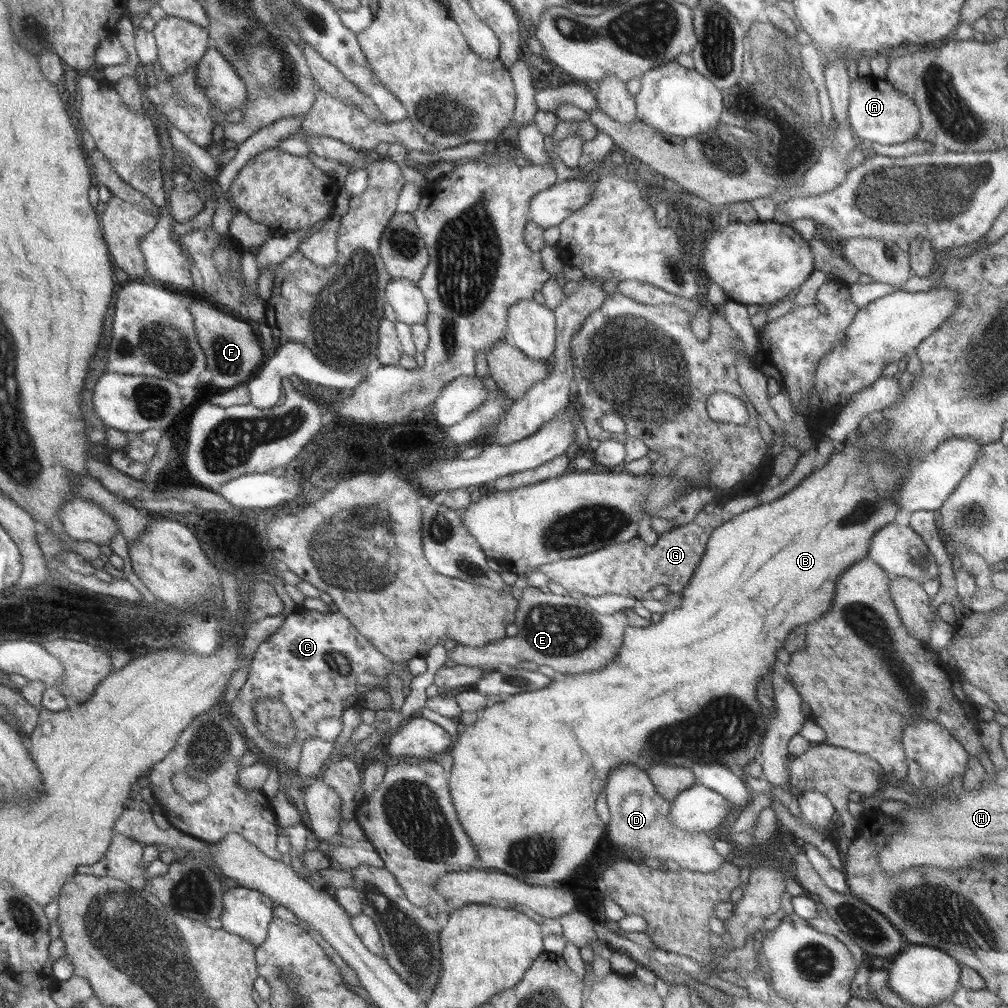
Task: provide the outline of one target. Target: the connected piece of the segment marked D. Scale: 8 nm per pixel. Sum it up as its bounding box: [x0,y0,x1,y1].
[604,765,729,872]

